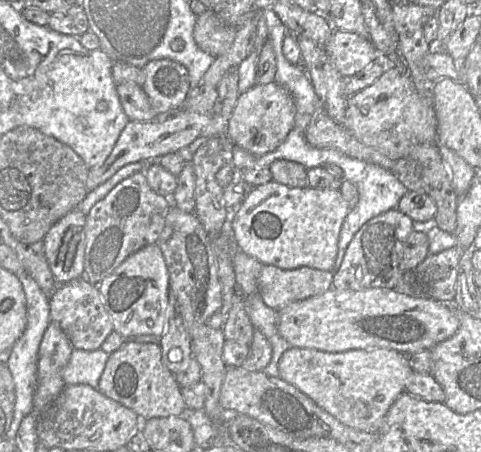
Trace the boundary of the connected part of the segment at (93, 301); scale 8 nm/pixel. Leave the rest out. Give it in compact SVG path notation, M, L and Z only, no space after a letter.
M83 278L58 285L49 296L49 308L51 321L59 324L75 349L97 350L113 331L111 318L104 307L98 287Z

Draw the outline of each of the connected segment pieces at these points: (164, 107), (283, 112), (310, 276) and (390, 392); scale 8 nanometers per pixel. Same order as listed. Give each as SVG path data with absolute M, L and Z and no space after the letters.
M170 59L149 61L143 68L145 82L142 89L147 94L155 113L162 114L181 108L190 92L188 70L182 64Z
M275 81L255 84L239 95L228 122L227 134L234 146L261 156L277 149L295 125L296 106L291 94Z
M264 264L259 292L266 306L278 312L290 303L320 296L332 288L334 274L310 267L281 269Z
M290 347L279 362L281 379L296 387L342 424L371 434L381 430L391 405L405 392L412 372L407 356L389 349L329 353Z

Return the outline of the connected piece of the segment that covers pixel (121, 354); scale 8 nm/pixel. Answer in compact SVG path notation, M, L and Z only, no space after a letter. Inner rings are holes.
M126 340L119 349L109 354L97 387L106 397L133 410L142 421L155 417L179 416L186 408L180 388L175 374L162 362L160 345L138 343L134 340Z

